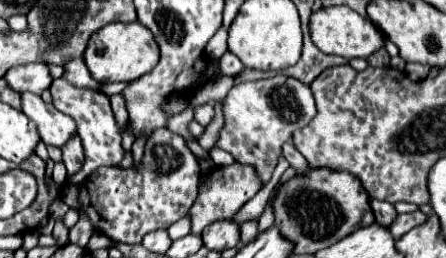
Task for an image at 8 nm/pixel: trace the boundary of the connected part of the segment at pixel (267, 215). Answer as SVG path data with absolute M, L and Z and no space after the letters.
M274 190L263 214L259 218L258 233L265 231L266 229L270 228L274 224L272 202L275 199L276 195L277 192L276 190Z

